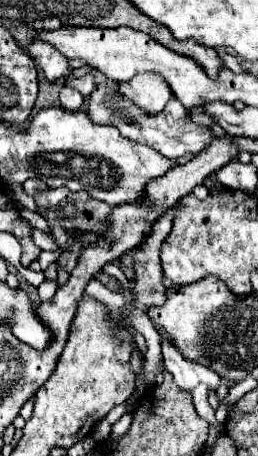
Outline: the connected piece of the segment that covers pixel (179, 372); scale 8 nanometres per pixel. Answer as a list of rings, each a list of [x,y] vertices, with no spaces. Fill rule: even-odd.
[[[161,339],[163,345],[163,363],[165,369],[173,375],[175,383],[179,389],[183,391],[193,391],[197,385],[207,385],[209,391],[217,391],[217,387],[221,385],[221,379],[215,371],[211,371],[209,367],[201,365],[201,363],[193,363],[183,359],[183,355],[175,349],[175,345],[171,345],[171,341]]]

